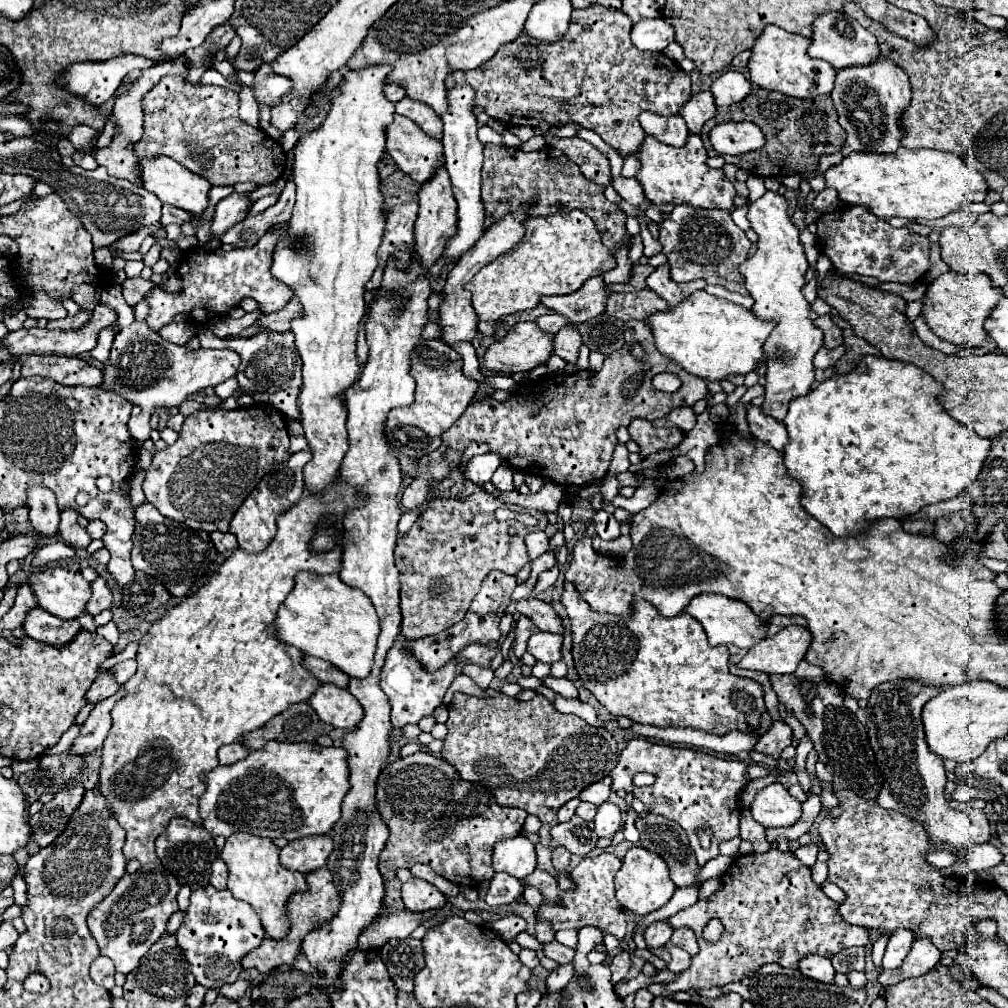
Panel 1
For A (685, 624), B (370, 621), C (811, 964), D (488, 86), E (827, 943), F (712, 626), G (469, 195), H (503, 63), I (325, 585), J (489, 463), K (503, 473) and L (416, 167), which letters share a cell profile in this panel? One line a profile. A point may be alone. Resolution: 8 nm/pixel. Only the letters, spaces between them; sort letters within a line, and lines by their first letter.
A
B I
C
D H
E
F
G
J
K
L

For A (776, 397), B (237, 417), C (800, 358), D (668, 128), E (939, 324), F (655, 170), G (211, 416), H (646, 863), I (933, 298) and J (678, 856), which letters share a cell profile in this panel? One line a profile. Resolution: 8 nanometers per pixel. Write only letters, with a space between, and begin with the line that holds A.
A C
B G
D
E I
F
H
J

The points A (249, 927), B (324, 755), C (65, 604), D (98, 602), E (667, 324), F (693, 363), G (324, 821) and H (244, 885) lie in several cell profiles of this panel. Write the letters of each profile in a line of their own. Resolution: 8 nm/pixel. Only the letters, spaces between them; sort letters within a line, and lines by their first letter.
A
B G
C
D
E F
H

